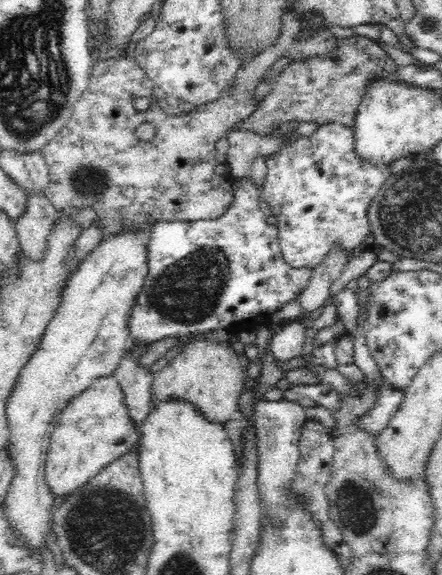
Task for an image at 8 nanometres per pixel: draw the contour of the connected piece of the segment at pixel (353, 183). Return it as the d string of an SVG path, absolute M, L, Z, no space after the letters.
M329 123L320 126L310 136L302 136L295 131L292 134L280 133L280 141L286 141L284 145L274 154L263 156L267 164L267 175L262 184L261 195L277 218L278 242L283 257L293 268L314 269L318 264L322 264L322 260L334 246L341 246L347 254L355 254L367 247L370 243L368 207L391 175L388 165L372 165L360 159L360 155L354 149L356 140L353 128Z

